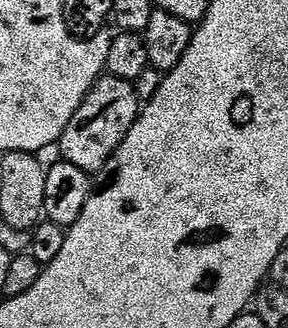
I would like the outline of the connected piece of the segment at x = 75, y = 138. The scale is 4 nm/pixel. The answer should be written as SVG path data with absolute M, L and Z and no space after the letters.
M108 76L98 78L61 134L60 157L66 162L75 164L75 168L79 168L84 174L100 175L101 169L123 144L127 132L131 132L131 128L137 122L138 113L139 99L134 83Z

